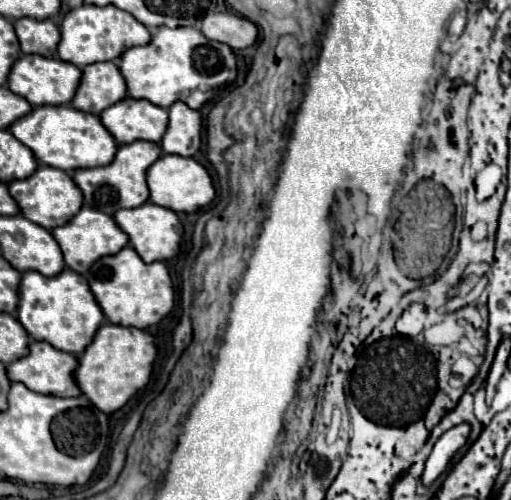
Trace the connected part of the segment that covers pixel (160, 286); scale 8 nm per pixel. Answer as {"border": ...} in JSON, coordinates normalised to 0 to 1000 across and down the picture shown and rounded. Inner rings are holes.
{"border":[[[241,494],[233,506],[186,522],[166,546],[166,558],[174,562],[202,630],[225,650],[284,658],[311,646],[339,618],[339,566],[323,526],[280,526],[256,494]]]}

